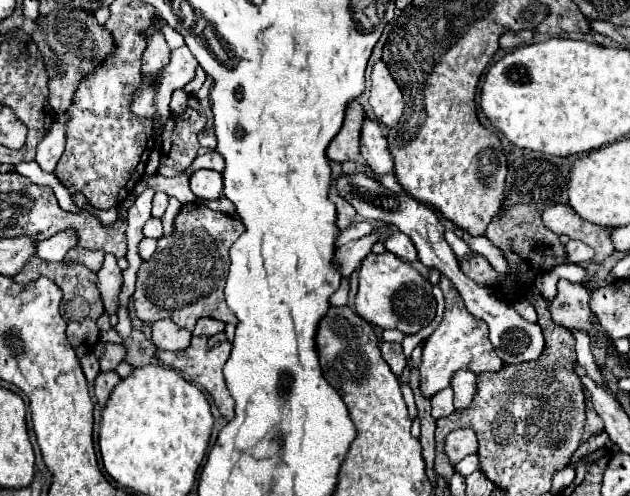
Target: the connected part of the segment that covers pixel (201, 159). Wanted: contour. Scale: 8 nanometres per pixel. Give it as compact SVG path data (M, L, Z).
M206 152L206 154L200 154L196 156L196 160L190 164L190 168L186 170L186 174L194 174L194 170L200 170L200 168L212 168L212 170L218 170L222 172L224 170L224 162L222 162L222 156L218 152Z

